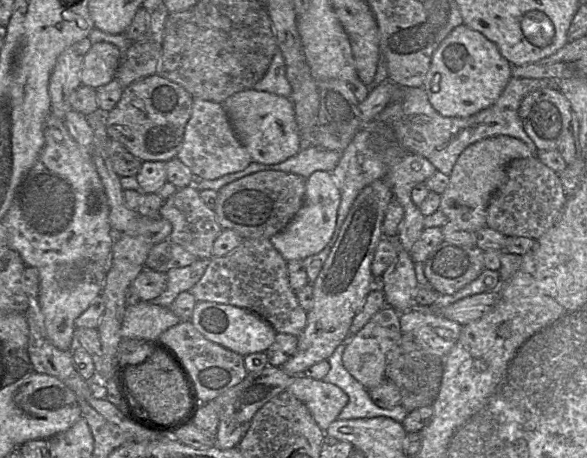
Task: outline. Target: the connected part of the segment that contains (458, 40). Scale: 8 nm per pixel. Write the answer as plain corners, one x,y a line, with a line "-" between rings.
461,24
450,32
433,53
422,88
431,107
439,115
444,117
469,117
497,101
512,77
511,71
512,65
501,56
494,43
486,39
481,33

